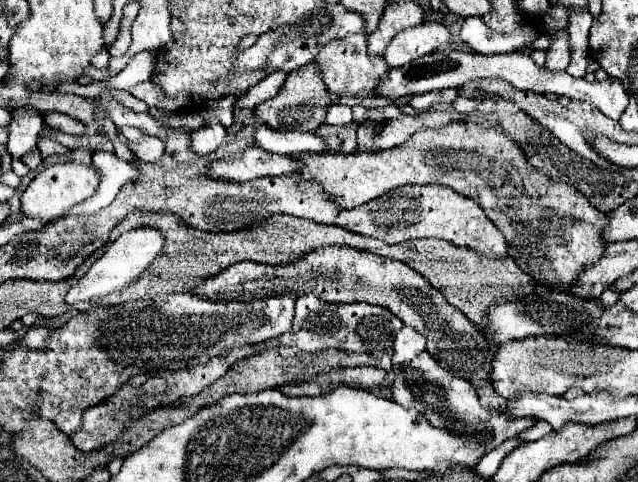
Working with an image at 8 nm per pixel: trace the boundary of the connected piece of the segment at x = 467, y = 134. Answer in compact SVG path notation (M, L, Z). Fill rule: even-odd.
M450 122L442 128L424 128L412 134L408 142L396 148L382 150L378 154L354 152L354 154L292 154L302 168L298 170L304 182L316 182L324 194L332 198L332 202L340 208L356 208L362 206L388 190L394 190L404 184L444 184L454 192L468 196L478 202L484 214L496 224L496 228L504 234L508 242L508 256L524 270L536 284L560 286L564 292L574 282L576 274L600 260L604 252L604 240L600 232L606 226L604 212L590 206L590 202L574 188L562 182L552 182L544 172L532 170L524 152L500 126L480 126L476 122Z

